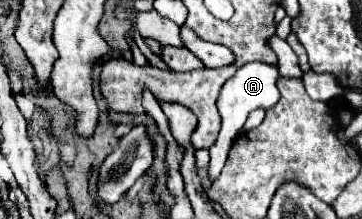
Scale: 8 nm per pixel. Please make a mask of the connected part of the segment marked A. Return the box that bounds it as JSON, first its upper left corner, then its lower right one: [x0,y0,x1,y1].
[209,61,279,177]

